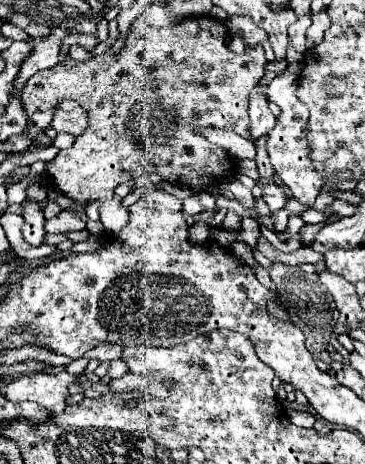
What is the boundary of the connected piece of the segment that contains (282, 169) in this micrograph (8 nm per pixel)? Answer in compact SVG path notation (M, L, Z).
M288 70L278 74L268 86L268 100L274 102L282 110L282 114L276 118L276 126L268 132L266 150L270 154L270 162L272 162L272 168L276 170L276 174L286 182L286 186L292 186L292 196L300 204L312 208L324 182L322 182L322 176L318 174L318 170L314 170L314 166L308 158L308 154L310 154L310 146L308 146L308 140L306 140L308 110L298 100L296 88L298 88L298 76L288 72Z

